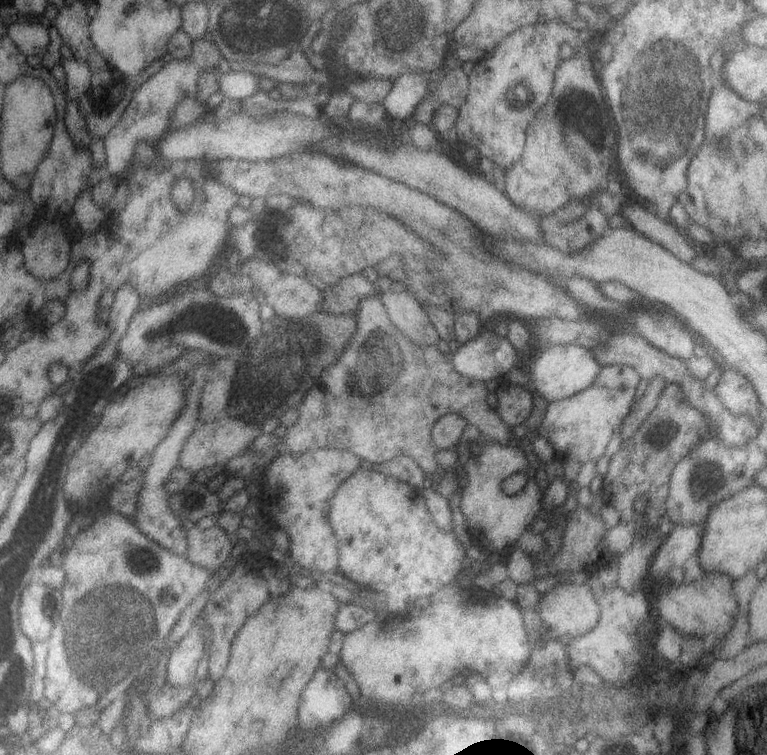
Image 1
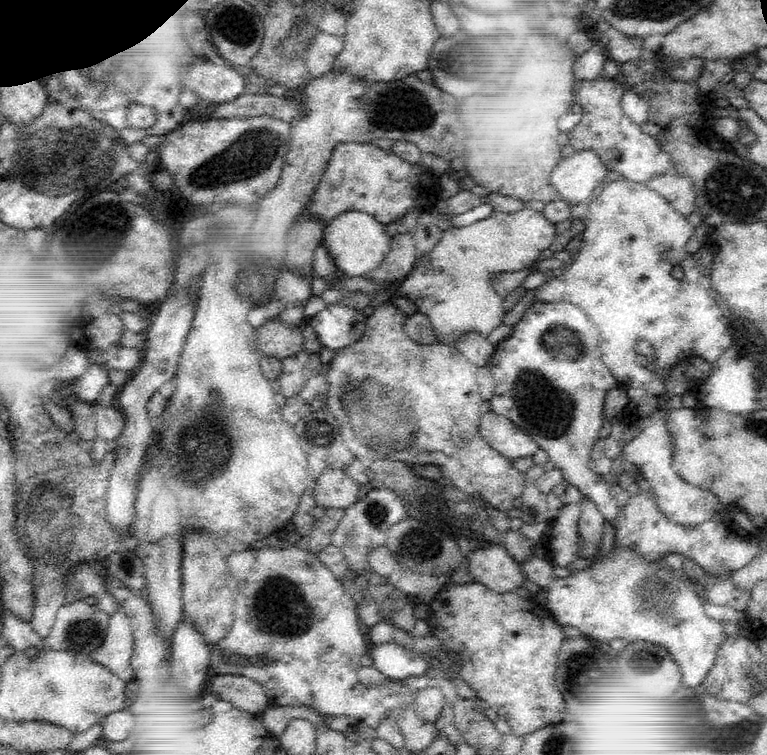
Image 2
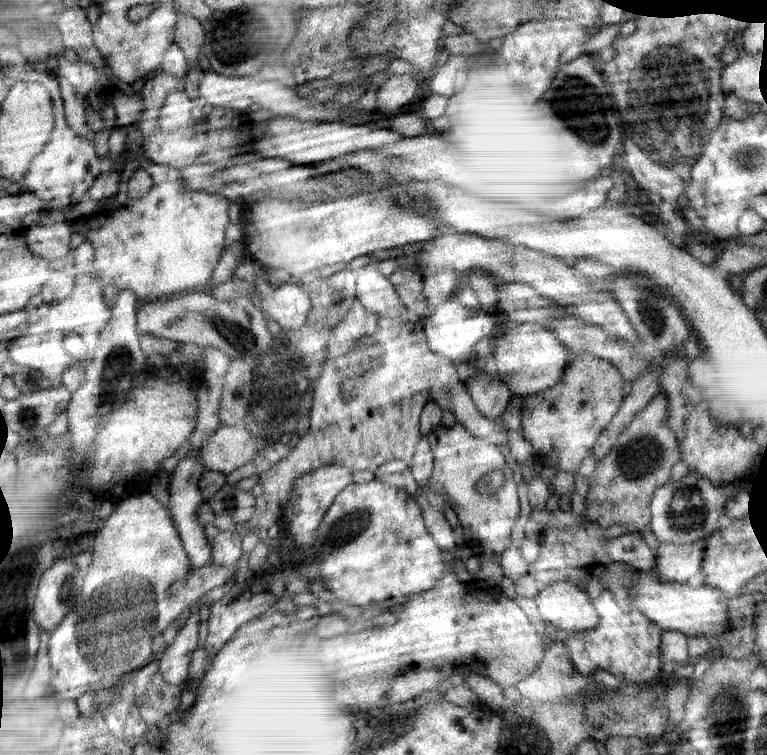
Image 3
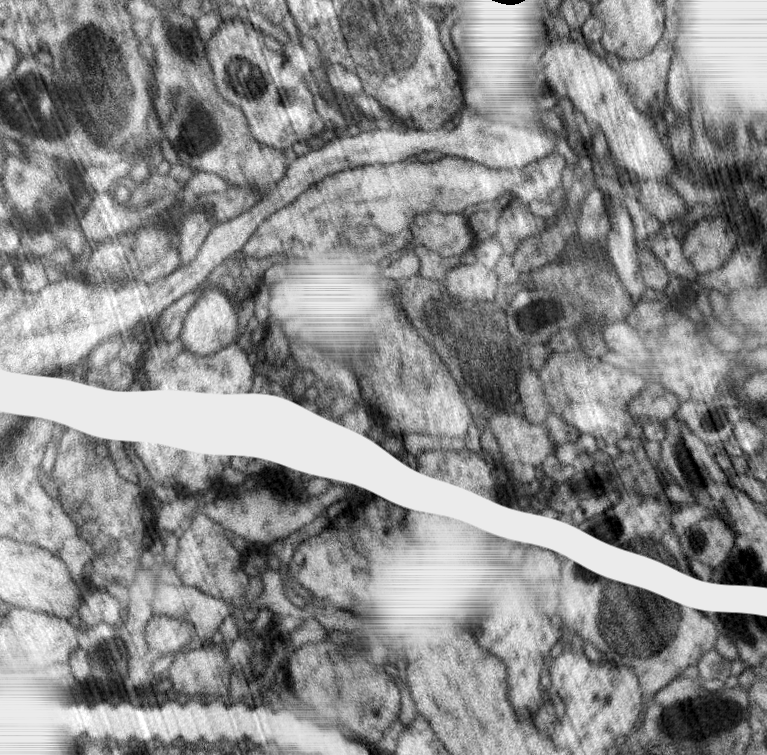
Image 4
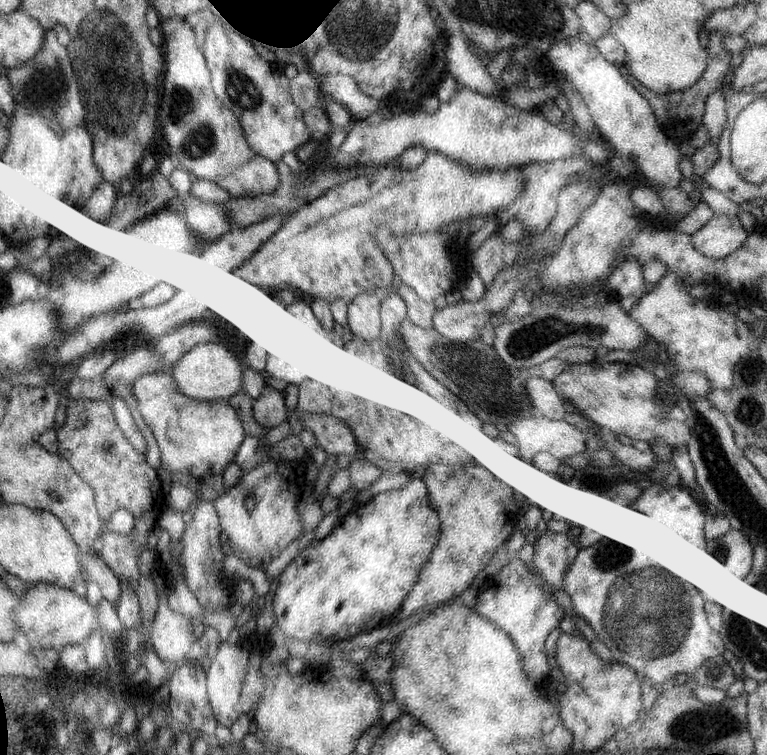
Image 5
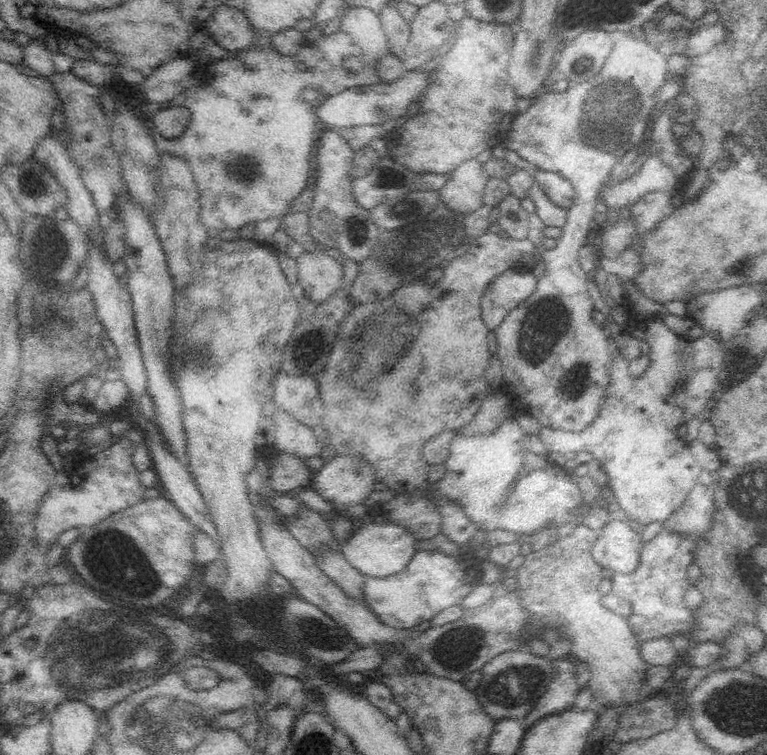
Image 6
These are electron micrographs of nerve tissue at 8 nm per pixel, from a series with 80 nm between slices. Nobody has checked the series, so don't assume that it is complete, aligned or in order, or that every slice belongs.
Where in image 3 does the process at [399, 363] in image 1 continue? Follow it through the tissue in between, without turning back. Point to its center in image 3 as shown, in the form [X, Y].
[365, 418]

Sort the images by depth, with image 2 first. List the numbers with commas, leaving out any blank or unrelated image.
2, 6, 3, 1, 5, 4

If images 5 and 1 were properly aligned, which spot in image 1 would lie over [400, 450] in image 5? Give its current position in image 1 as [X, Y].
[381, 435]

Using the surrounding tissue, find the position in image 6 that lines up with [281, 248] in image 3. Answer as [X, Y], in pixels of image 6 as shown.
[263, 284]

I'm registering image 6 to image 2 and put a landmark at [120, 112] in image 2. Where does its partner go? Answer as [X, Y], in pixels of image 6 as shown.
[176, 682]

